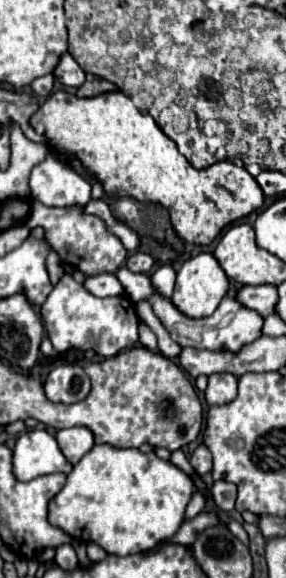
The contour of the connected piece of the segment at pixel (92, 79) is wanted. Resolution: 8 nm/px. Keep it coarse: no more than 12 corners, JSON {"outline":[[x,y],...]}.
{"outline":[[88,74],[78,88],[80,98],[92,98],[118,88],[104,78]]}

